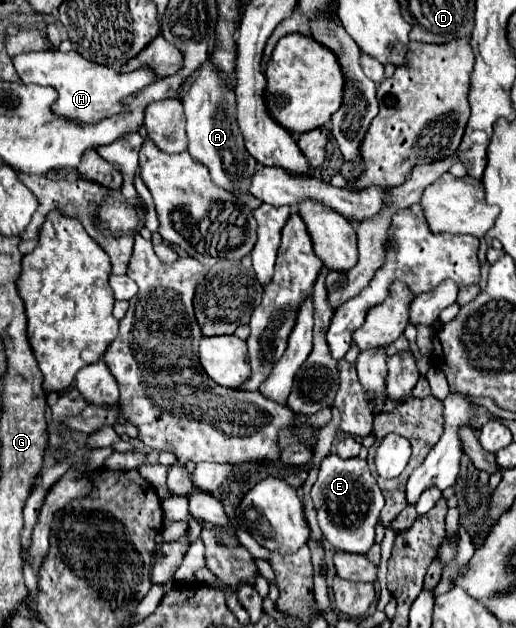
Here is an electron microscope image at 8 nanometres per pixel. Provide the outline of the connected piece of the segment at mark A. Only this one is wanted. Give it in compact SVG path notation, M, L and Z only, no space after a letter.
M204 61L192 87L182 97L186 111L186 131L188 131L188 151L190 155L208 167L212 181L224 189L242 189L248 191L248 183L252 173L256 171L256 161L244 147L244 139L236 125L236 98L232 89L224 89L224 81L220 81L220 73L216 73L216 65L212 61Z

